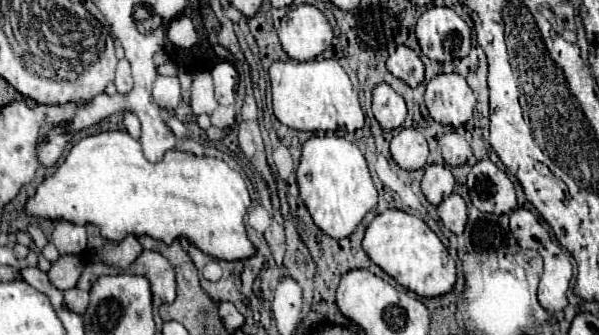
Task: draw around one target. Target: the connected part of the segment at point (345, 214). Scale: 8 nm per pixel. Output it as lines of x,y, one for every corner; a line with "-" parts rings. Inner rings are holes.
336,134
312,135
302,145
296,181
300,199
304,201
314,223
334,239
348,237
364,215
378,203
378,191
372,183
364,155
354,143

